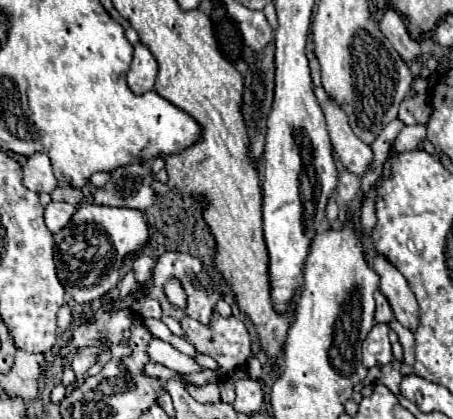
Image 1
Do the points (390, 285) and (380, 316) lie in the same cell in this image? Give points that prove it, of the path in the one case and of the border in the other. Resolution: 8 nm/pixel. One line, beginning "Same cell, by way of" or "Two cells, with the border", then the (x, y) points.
Two cells, with the border (378, 290), (381, 290), (381, 293), (389, 301), (394, 318)

